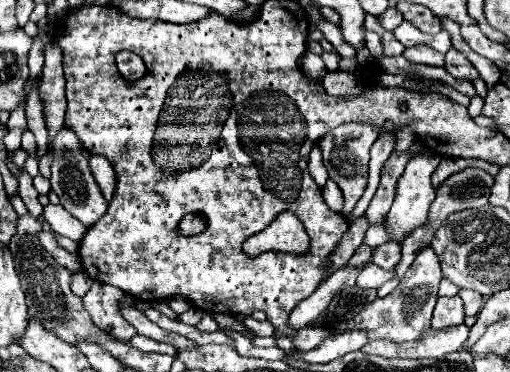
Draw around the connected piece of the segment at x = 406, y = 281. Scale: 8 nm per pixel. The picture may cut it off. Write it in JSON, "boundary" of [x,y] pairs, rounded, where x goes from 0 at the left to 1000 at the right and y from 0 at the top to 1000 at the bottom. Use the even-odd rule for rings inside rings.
{"boundary":[[[837,664],[818,685],[814,707],[802,718],[794,745],[782,755],[782,772],[767,793],[712,820],[712,836],[700,841],[692,858],[653,863],[649,879],[665,890],[712,884],[720,890],[724,917],[735,917],[735,911],[763,911],[771,922],[814,917],[818,906],[825,906],[825,895],[833,895],[845,879],[845,847],[857,815],[857,777],[867,747],[857,685],[845,664]]]}

